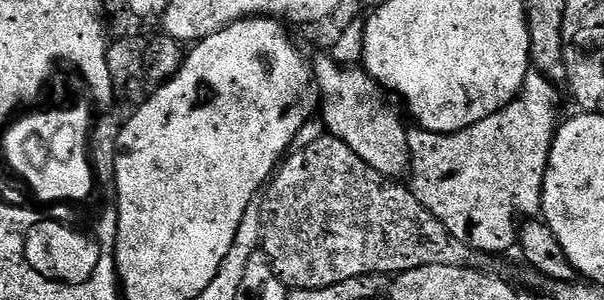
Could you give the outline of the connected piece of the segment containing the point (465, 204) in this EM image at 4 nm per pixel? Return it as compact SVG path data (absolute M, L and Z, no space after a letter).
M530 71L523 83L523 89L519 95L515 97L515 101L503 111L493 114L489 118L485 118L481 122L477 122L472 128L466 128L460 132L424 132L415 130L410 133L411 138L411 166L409 169L409 187L415 197L421 202L421 206L425 206L425 210L429 210L435 217L445 226L445 230L449 230L449 234L461 238L461 242L465 242L470 248L476 248L479 252L490 252L498 254L498 252L507 252L510 248L514 249L517 244L517 223L515 219L518 216L522 218L531 218L536 215L543 207L543 183L545 182L545 174L547 173L547 163L549 162L549 154L551 153L551 144L555 140L557 125L560 123L561 116L555 113L555 103L558 102L559 96L556 85L552 84L548 77L537 71Z

